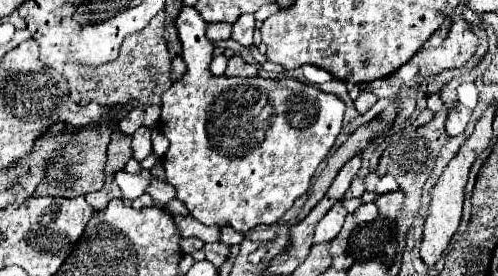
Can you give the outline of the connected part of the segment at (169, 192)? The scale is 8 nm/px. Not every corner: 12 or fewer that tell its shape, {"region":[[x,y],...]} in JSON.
{"region":[[154,178],[146,192],[156,200],[158,206],[176,198],[168,182]]}

